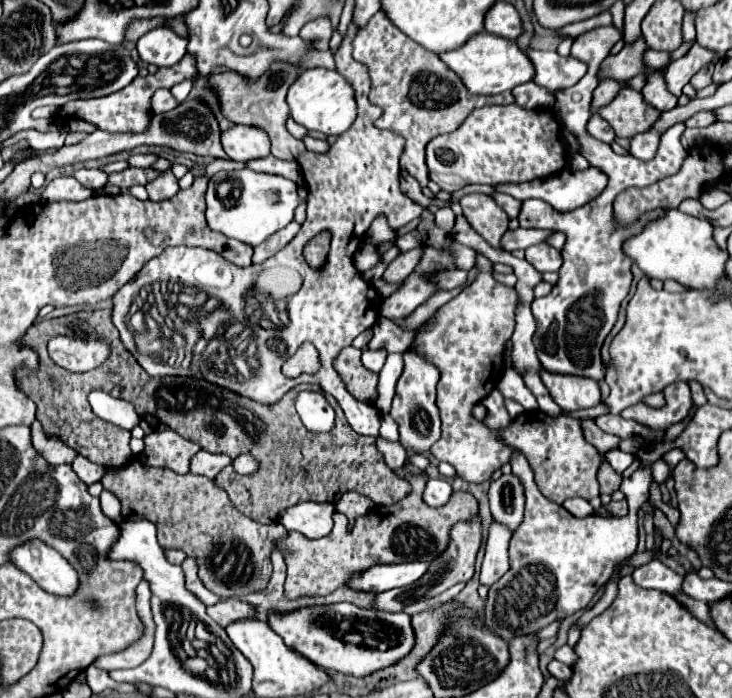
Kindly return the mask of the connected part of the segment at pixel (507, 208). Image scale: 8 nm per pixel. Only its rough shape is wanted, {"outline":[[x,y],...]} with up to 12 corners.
{"outline":[[490,194],[498,206],[516,218],[522,202],[508,194]]}

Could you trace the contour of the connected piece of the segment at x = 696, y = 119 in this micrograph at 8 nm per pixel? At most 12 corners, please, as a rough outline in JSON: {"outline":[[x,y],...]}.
{"outline":[[698,112],[686,120],[686,128],[700,128],[714,122],[712,112]]}

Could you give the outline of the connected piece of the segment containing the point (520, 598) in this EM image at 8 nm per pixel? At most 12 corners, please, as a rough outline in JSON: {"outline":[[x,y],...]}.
{"outline":[[526,510],[484,622],[508,642],[584,610],[636,552],[636,514]]}

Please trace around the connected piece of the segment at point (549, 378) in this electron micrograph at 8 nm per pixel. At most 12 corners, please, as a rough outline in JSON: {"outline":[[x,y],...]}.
{"outline":[[540,370],[566,412],[600,404],[598,382]]}

